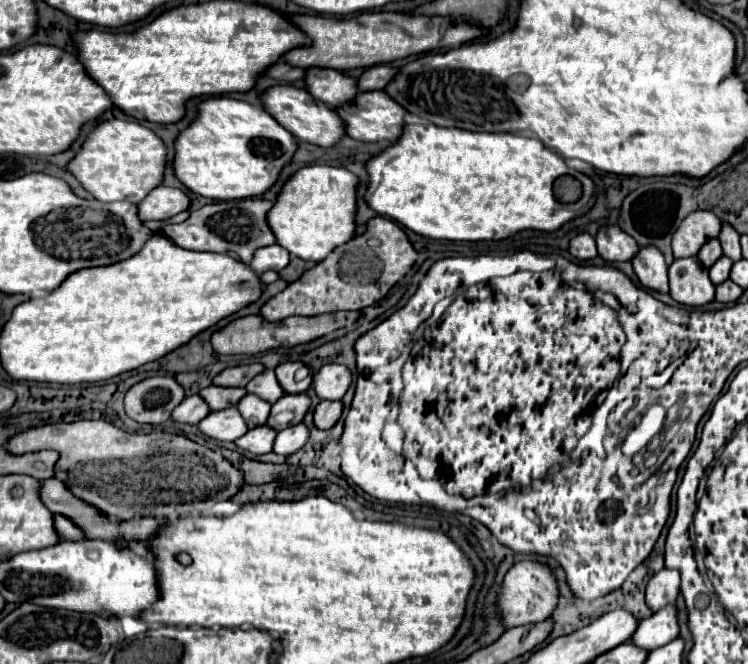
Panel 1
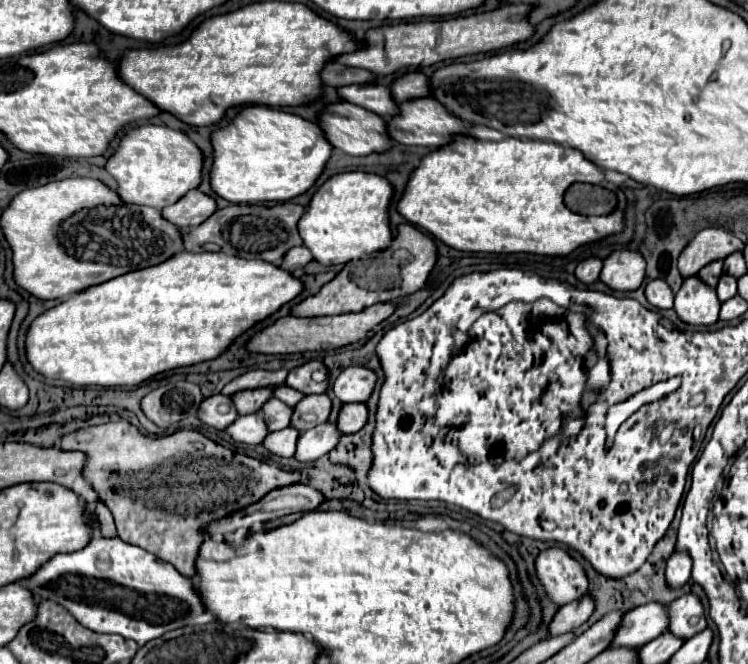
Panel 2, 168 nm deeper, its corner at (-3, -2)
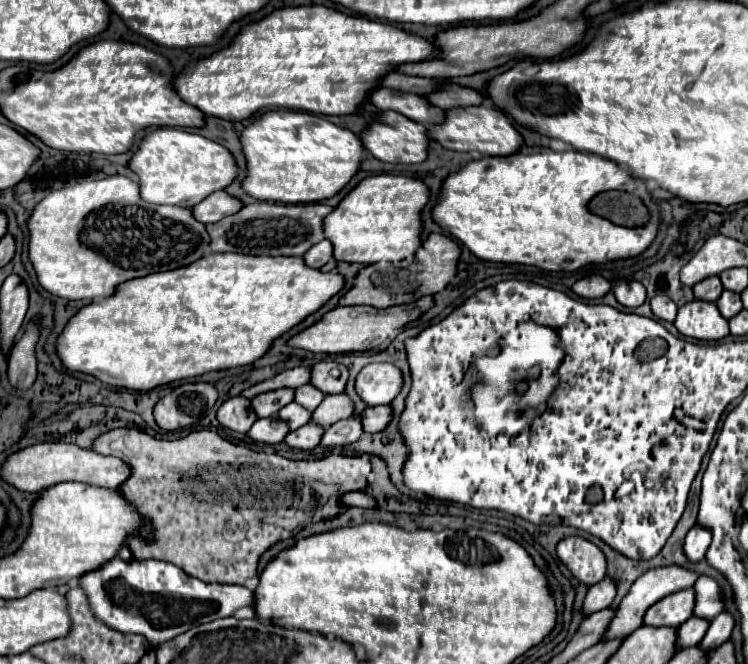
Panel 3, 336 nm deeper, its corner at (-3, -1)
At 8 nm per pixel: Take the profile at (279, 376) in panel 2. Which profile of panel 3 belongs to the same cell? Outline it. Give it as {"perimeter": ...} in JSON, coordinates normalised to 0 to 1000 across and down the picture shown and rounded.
{"perimeter":[[[396,553],[396,556],[382,556],[377,562],[372,562],[369,568],[358,571],[358,574],[350,574],[334,586],[329,586],[324,595],[337,601],[348,592],[358,592],[358,589],[366,589],[366,586],[374,586],[374,583],[390,583],[390,586],[398,586],[404,583],[406,577],[414,574],[414,553]]]}

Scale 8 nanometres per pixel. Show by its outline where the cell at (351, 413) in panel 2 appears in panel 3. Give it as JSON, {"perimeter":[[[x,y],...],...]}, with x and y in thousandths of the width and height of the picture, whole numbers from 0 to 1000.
{"perimeter":[[[505,610],[505,613],[492,613],[484,625],[484,640],[489,652],[508,652],[519,643],[524,634],[524,613],[521,610]]]}

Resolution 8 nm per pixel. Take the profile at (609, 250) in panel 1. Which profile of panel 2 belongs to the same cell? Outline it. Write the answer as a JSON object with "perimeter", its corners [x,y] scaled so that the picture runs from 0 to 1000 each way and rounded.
{"perimeter":[[[821,377],[810,392],[802,422],[821,437],[850,437],[861,422],[864,392],[850,377]]]}

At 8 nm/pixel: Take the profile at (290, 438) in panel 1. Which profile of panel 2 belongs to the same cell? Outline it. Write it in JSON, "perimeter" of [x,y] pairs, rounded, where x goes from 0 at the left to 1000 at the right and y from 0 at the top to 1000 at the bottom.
{"perimeter":[[[428,639],[414,645],[398,657],[398,678],[393,681],[393,690],[398,696],[420,696],[449,672],[452,657],[455,651],[449,639]]]}

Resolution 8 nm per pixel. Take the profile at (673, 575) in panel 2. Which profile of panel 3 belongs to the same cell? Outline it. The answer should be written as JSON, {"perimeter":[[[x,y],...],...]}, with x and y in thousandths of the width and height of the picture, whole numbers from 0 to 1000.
{"perimeter":[[[928,791],[914,815],[914,833],[922,845],[936,845],[949,824],[949,800],[939,797],[939,791]]]}

